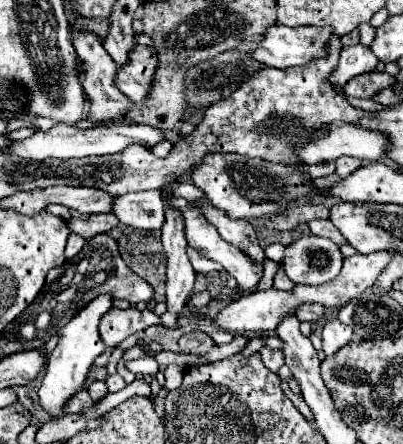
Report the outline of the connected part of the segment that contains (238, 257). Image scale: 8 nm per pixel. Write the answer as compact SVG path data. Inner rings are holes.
M162 191L162 195L164 195L164 199L166 199L168 203L174 203L174 207L182 207L182 213L186 215L186 239L188 239L188 245L192 245L200 255L204 255L204 257L208 257L208 259L212 259L212 261L218 261L230 275L234 275L236 281L238 281L238 291L240 291L242 295L254 293L256 287L258 287L258 283L260 283L262 277L264 277L264 261L258 263L258 261L250 259L246 253L242 253L238 247L226 243L226 241L218 235L216 227L210 227L210 223L206 223L206 219L202 219L202 215L198 215L198 211L186 211L186 199L174 197L174 195L168 193L168 191Z

